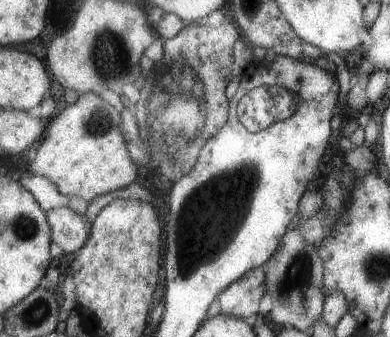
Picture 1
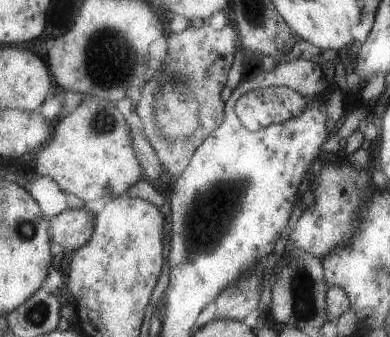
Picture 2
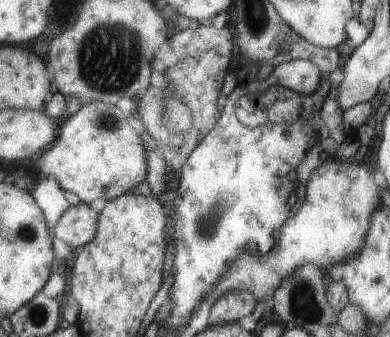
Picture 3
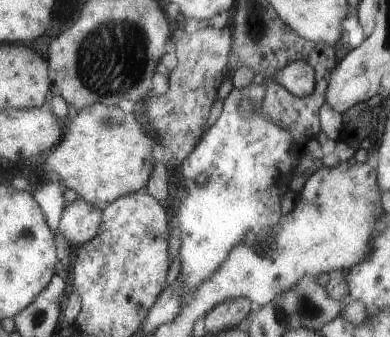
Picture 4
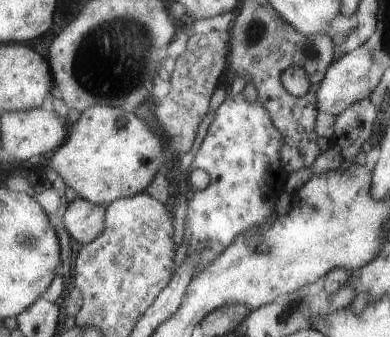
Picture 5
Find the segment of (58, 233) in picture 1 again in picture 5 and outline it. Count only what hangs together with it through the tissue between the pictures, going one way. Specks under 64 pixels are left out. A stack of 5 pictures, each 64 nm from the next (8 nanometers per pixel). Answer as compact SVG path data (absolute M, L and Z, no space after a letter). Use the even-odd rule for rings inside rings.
M83 198L69 202L67 214L63 216L65 228L79 244L91 244L107 230L107 210L109 206L101 206Z

